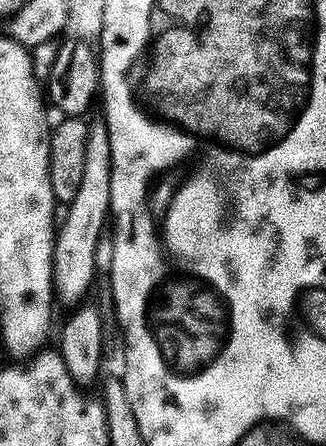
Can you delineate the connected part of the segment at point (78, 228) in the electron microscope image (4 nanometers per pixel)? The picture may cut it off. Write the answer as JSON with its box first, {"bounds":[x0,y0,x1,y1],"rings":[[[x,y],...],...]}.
{"bounds":[52,121,112,305],"rings":[[[103,121],[94,122],[88,129],[88,141],[86,143],[86,170],[82,173],[84,187],[78,189],[80,195],[74,197],[72,203],[67,204],[68,216],[61,218],[58,230],[54,235],[52,244],[52,281],[55,294],[67,305],[77,304],[83,300],[84,293],[92,283],[96,275],[96,250],[100,247],[100,234],[104,231],[104,222],[109,222],[110,211],[104,208],[104,203],[112,205],[110,201],[110,177],[112,176],[112,154],[110,153],[110,137],[108,136],[108,125]]]}

